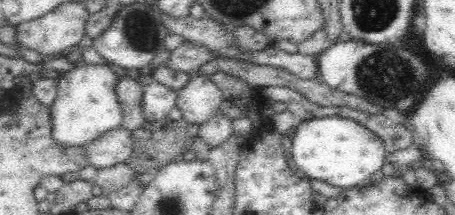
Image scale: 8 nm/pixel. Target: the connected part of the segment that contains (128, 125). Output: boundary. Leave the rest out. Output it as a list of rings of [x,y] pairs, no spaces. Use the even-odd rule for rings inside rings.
[[[120,74],[115,92],[120,109],[124,114],[122,127],[133,132],[136,128],[144,126],[145,117],[141,110],[143,86],[137,82],[135,75]]]

